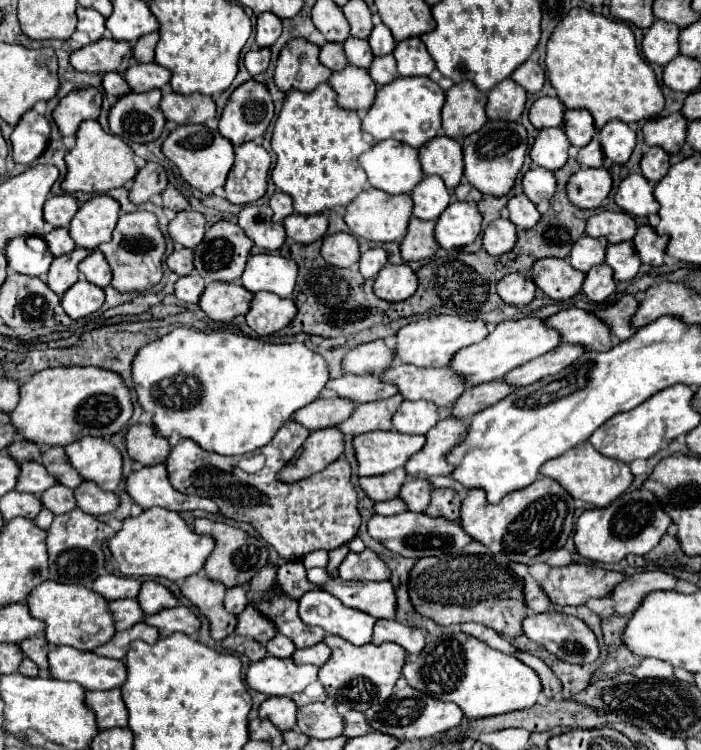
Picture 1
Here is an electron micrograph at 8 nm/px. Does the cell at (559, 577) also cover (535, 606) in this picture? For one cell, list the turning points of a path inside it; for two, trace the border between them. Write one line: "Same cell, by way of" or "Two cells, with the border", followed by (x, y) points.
Two cells, with the border (540, 582), (541, 589), (544, 589), (544, 592), (548, 594), (550, 600), (552, 600), (553, 602), (554, 607)

